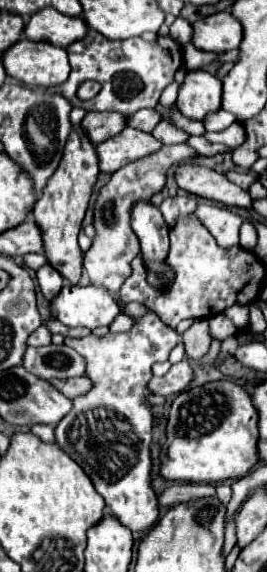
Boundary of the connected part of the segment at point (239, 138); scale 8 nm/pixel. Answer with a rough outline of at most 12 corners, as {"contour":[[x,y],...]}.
{"contour":[[234,122],[218,133],[206,132],[211,143],[236,148],[245,141],[243,126]]}

